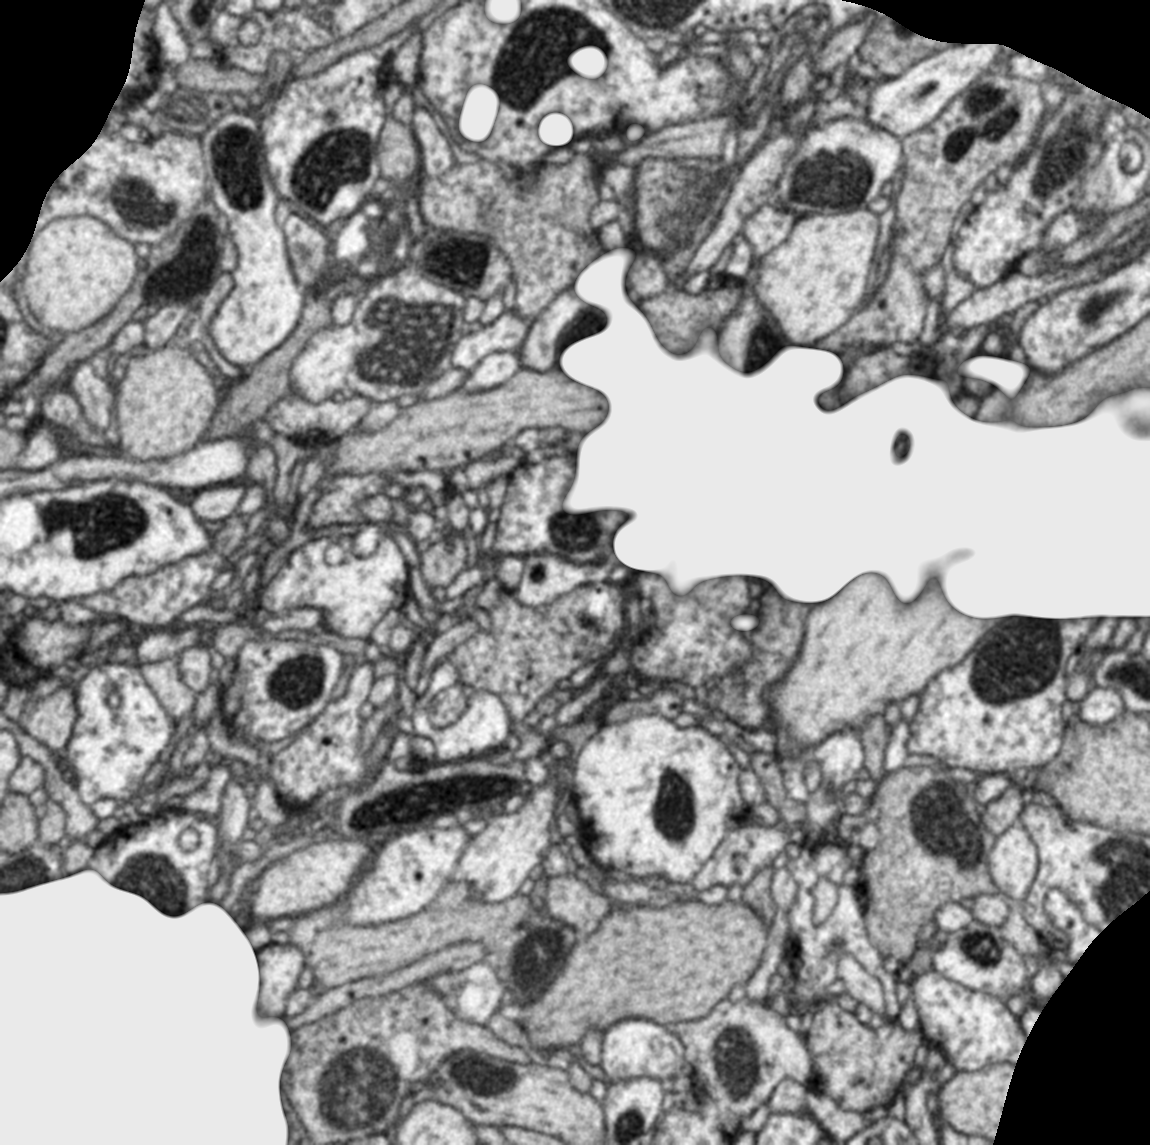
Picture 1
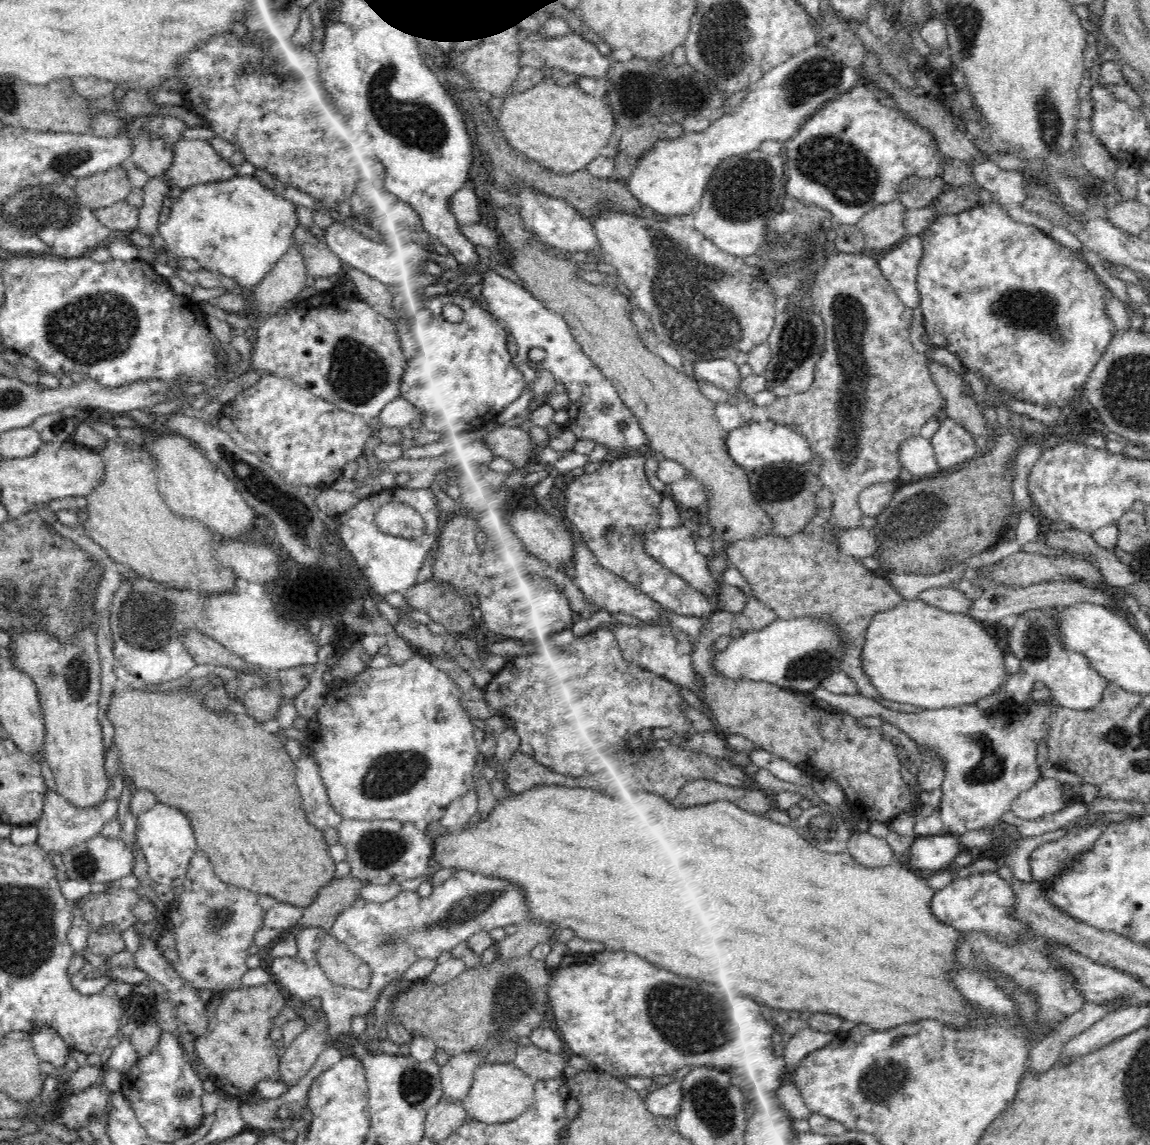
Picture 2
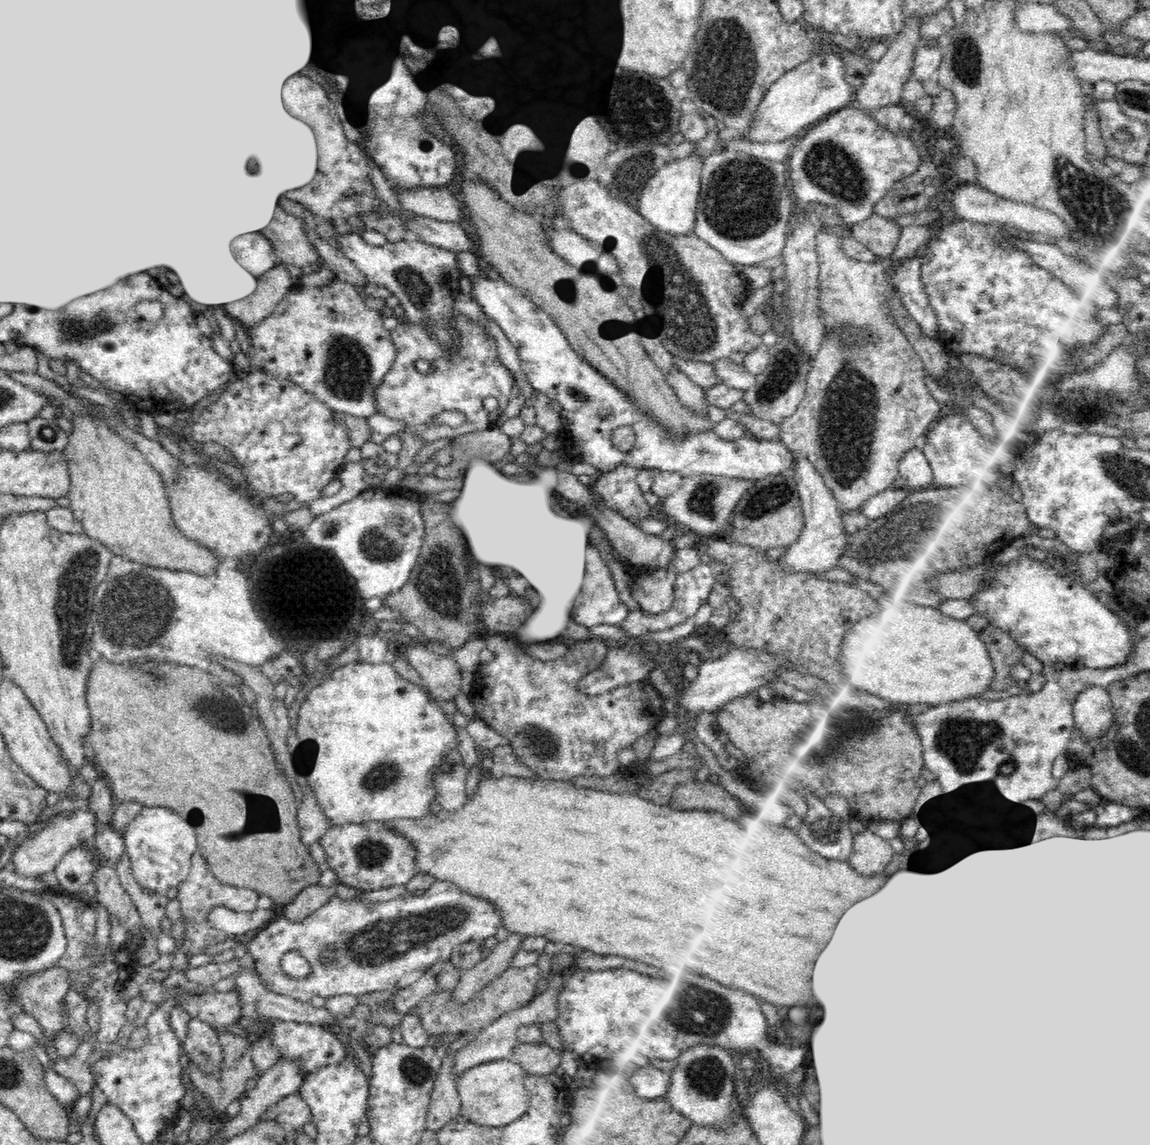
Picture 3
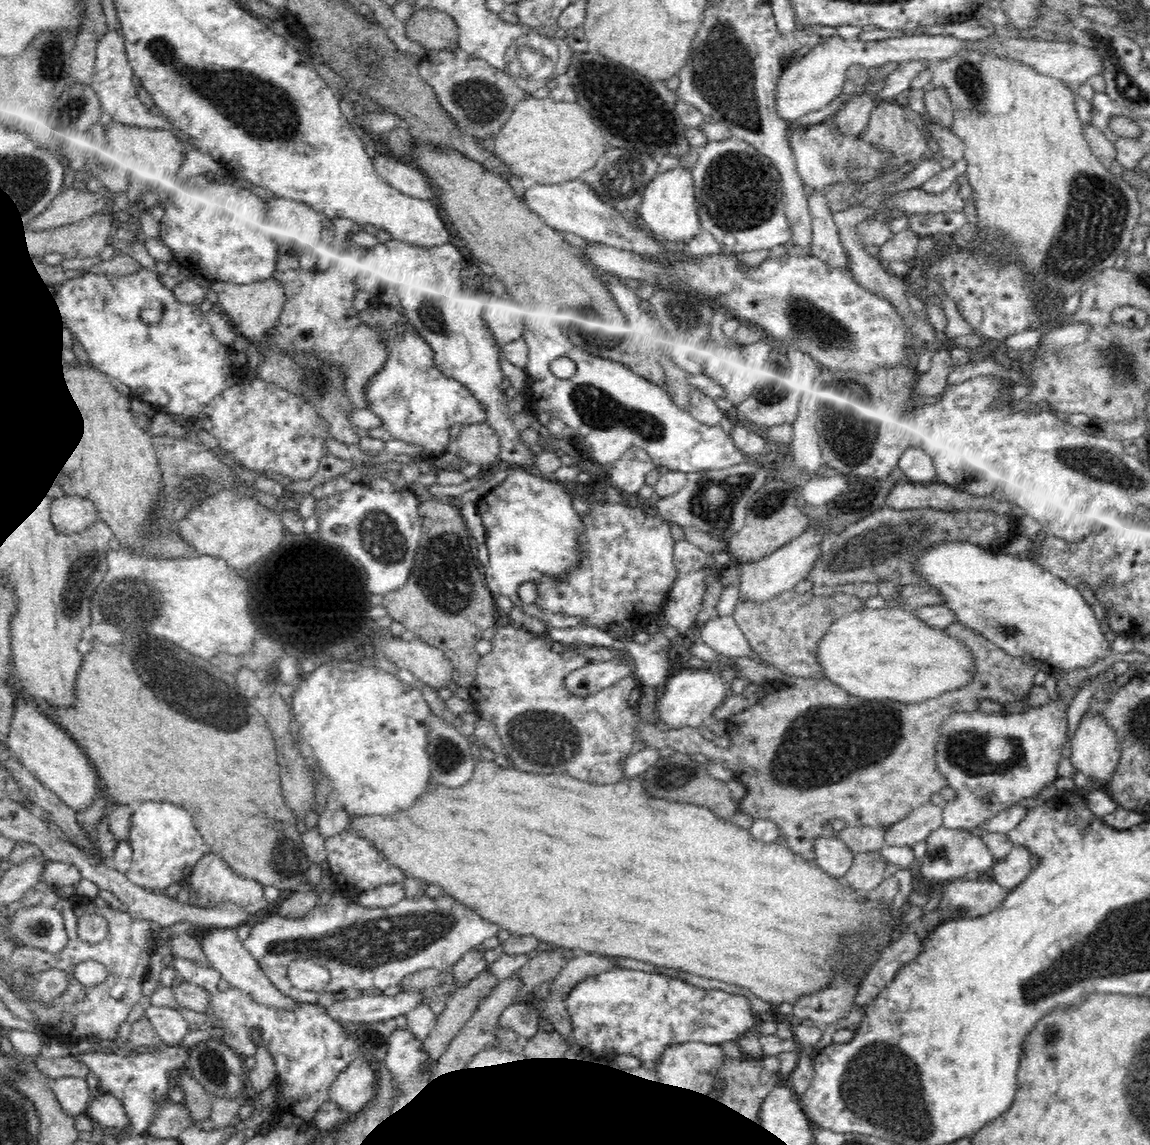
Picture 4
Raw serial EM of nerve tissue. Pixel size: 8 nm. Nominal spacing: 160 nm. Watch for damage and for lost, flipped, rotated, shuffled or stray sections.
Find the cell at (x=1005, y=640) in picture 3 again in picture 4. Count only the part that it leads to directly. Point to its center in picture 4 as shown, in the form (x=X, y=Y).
(x=810, y=753)

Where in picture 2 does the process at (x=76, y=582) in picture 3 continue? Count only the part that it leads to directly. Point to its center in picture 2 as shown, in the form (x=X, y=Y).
(x=68, y=676)

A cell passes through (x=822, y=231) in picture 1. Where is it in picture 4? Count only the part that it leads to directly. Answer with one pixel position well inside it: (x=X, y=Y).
(x=889, y=653)

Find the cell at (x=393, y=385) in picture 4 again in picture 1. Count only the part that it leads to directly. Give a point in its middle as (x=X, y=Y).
(x=356, y=593)

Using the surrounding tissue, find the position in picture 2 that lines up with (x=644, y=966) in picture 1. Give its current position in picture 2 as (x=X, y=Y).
(x=249, y=806)

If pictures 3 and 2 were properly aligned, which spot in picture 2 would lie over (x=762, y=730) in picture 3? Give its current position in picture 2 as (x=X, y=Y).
(x=763, y=721)

